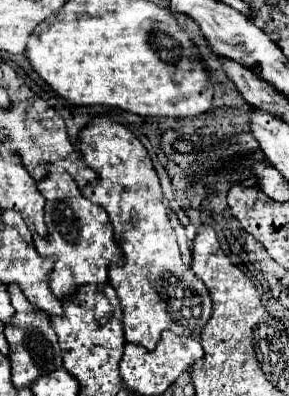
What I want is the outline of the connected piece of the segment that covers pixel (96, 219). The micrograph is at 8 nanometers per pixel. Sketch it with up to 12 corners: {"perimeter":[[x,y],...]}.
{"perimeter":[[47,167],[47,237],[55,257],[49,287],[107,283],[123,259],[107,211],[85,199],[73,177]]}

